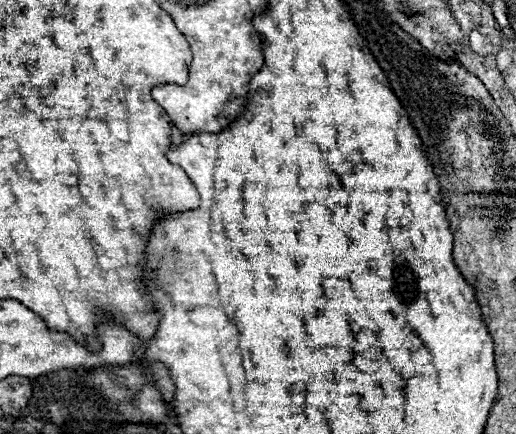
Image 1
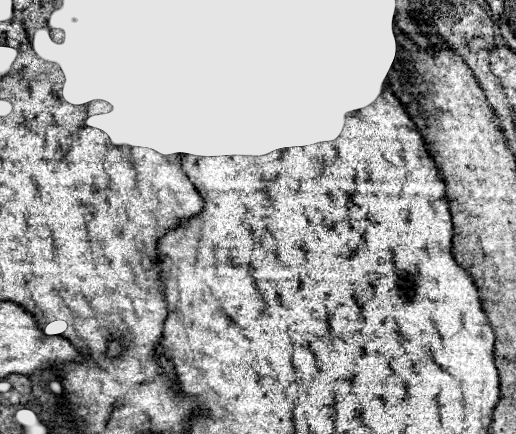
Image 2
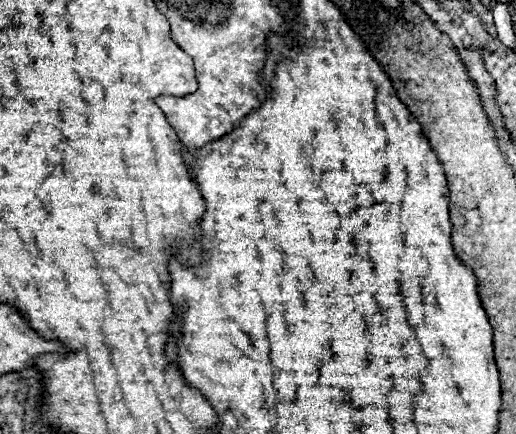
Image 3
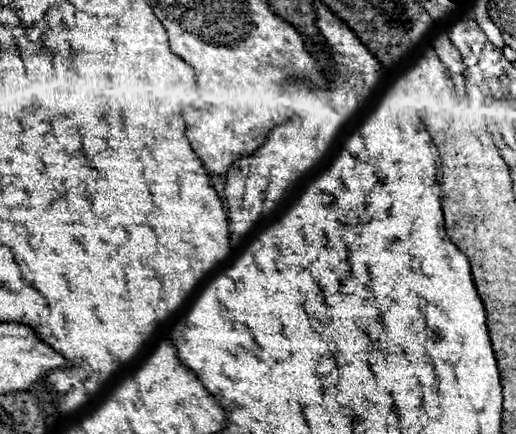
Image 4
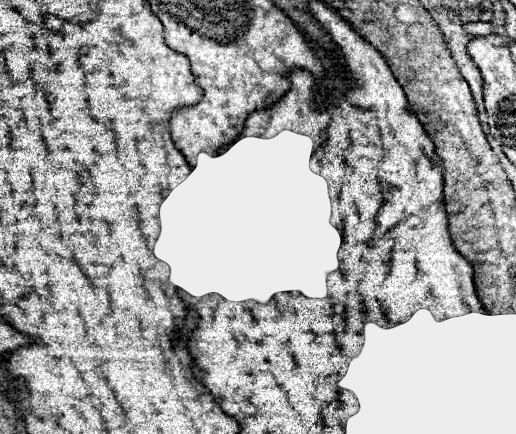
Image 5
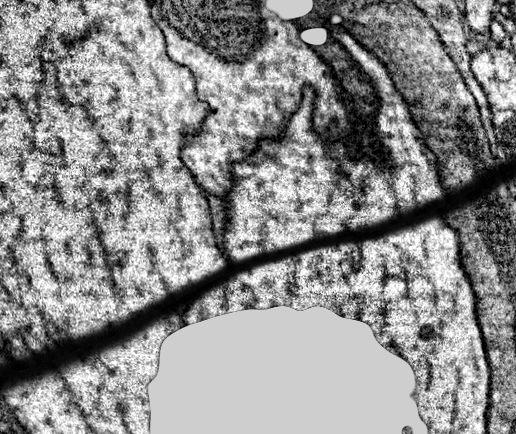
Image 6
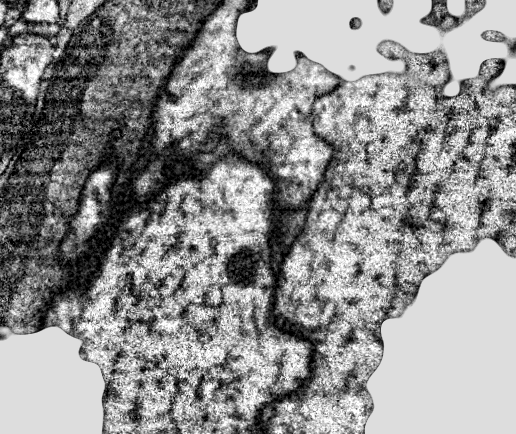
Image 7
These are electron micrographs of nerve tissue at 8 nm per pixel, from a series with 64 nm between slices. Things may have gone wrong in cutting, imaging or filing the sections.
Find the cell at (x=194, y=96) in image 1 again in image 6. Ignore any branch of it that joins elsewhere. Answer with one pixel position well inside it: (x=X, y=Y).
(x=249, y=60)

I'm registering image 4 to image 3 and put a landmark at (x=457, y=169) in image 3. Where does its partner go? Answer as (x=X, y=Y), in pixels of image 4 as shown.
(x=452, y=157)

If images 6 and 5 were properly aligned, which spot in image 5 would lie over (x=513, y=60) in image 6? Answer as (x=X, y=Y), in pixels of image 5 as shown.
(x=504, y=41)

